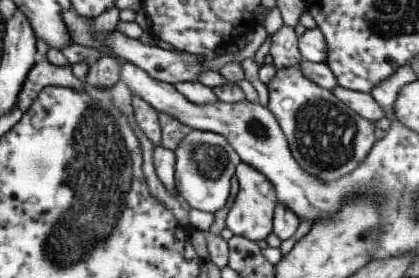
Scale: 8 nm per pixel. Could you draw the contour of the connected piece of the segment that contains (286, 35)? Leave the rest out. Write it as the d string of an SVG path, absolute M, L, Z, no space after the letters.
M283 24L270 36L270 39L272 42L270 43L269 54L273 57L276 71L301 61L302 57L298 47L299 38L292 26Z

